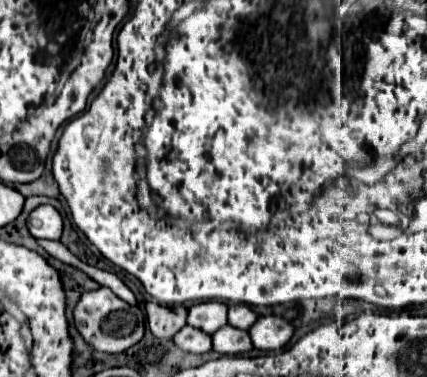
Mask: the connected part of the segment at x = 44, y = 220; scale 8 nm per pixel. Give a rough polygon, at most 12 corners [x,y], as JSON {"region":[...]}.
{"region":[[52,205],[28,215],[36,239],[60,239],[62,217]]}

